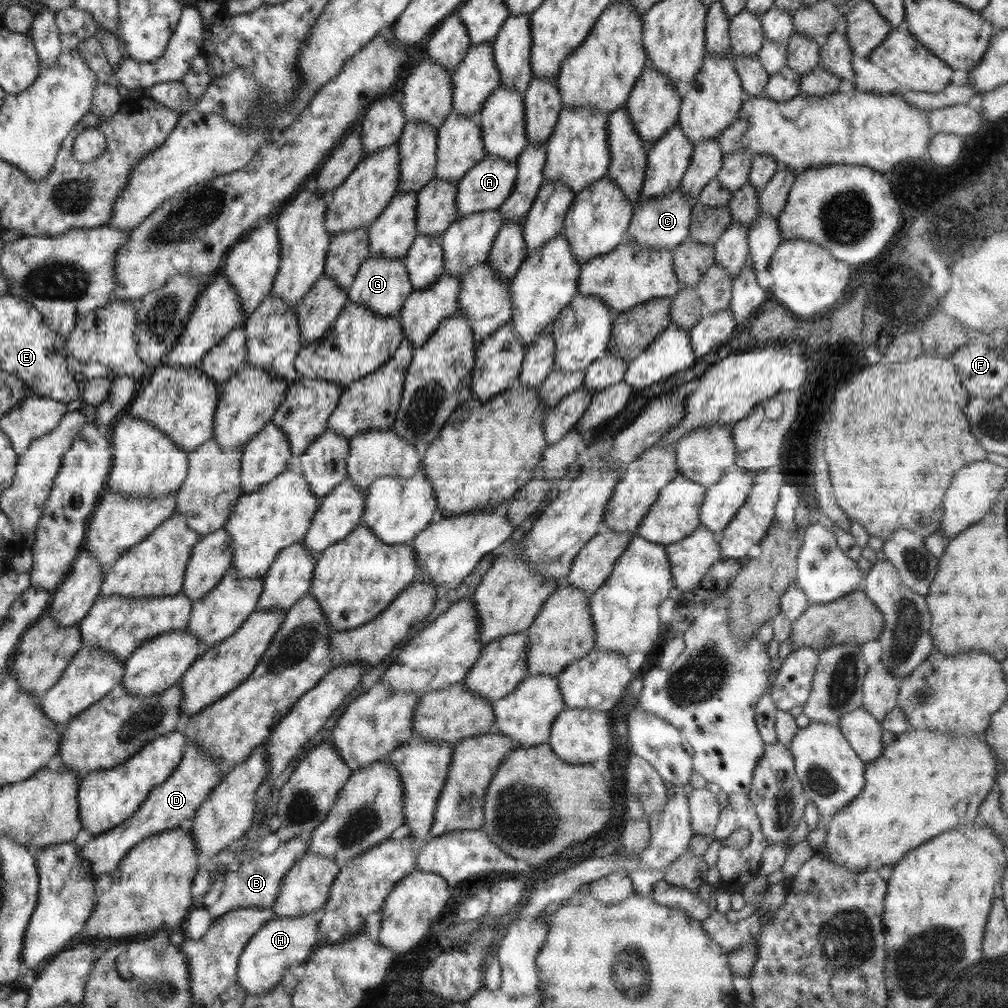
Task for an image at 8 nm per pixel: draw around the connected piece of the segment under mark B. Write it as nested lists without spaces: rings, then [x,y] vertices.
[[[307,837],[294,838],[290,841],[280,844],[280,847],[272,855],[262,855],[240,865],[236,871],[230,871],[226,874],[226,888],[222,886],[220,900],[210,906],[211,918],[217,919],[228,912],[248,907],[272,907],[278,894],[280,894],[280,885],[284,874],[300,861],[308,853],[310,840]]]

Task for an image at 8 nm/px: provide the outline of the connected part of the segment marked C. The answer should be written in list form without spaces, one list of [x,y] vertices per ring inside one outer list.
[[[678,188],[668,196],[635,204],[625,242],[633,240],[640,246],[652,250],[673,249],[689,237],[692,206],[696,203],[698,203],[698,198],[691,198]]]

